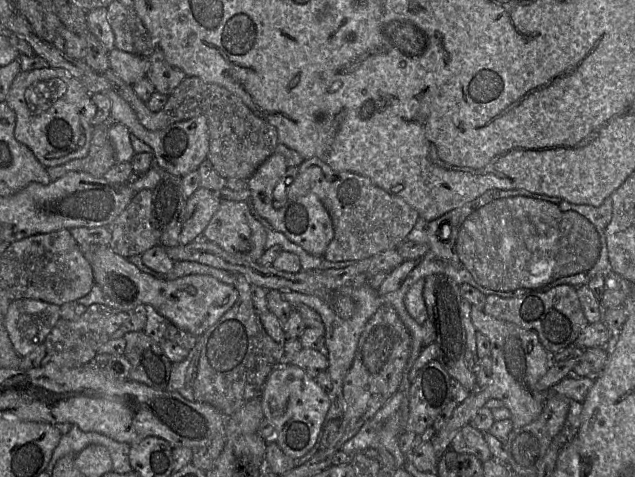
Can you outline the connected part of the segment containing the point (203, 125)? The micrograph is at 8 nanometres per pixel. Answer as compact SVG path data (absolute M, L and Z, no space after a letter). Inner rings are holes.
M114 89L105 93L112 103L110 121L125 125L131 134L149 145L158 166L164 171L176 175L185 176L199 168L207 159L209 151L209 130L207 119L197 116L188 120L176 122L158 131L147 130L138 120L138 117L129 103L127 103Z

